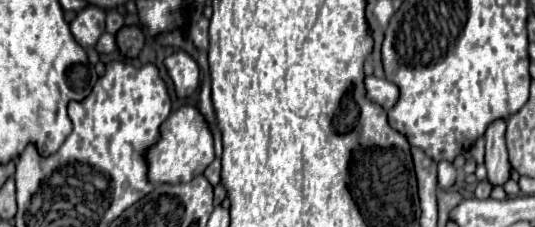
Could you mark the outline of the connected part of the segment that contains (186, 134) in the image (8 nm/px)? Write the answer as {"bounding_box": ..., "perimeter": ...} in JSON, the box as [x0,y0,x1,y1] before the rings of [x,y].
{"bounding_box":[148,105,214,183],"perimeter":[[[184,105],[170,113],[170,117],[160,125],[160,139],[148,147],[148,181],[150,183],[188,183],[214,161],[214,141],[202,113]]]}

